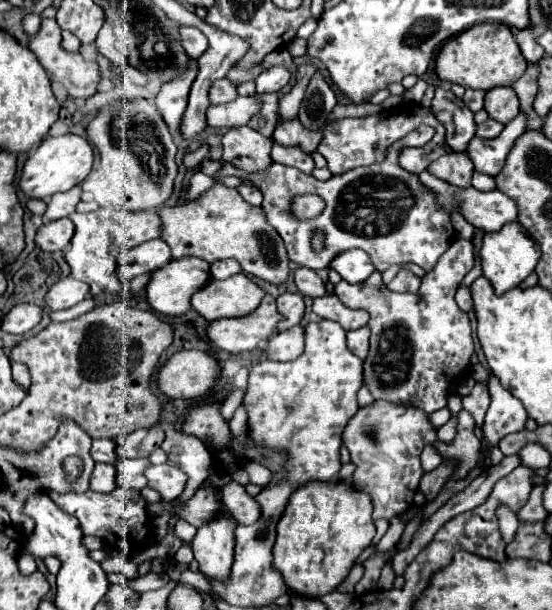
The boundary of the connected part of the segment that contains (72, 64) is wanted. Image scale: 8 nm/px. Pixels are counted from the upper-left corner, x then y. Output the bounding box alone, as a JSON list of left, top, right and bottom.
[29,18,101,100]

